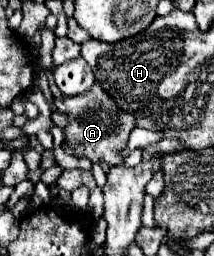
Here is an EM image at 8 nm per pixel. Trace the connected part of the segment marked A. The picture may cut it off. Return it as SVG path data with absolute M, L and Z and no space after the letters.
M94 82L94 86L86 94L54 98L54 106L56 106L56 112L62 112L68 116L68 126L62 128L62 132L64 132L62 146L72 148L74 156L78 150L84 158L90 158L92 162L106 162L108 166L124 164L122 152L126 150L130 132L136 128L136 116L124 112L104 92L104 88L98 82Z

